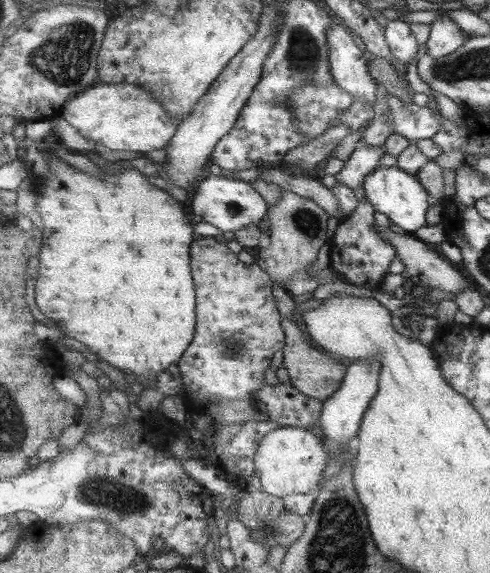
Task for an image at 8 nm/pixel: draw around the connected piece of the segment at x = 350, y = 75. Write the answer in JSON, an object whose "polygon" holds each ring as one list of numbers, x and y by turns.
{"polygon":[[334,18,334,23,328,26,327,39,328,46,331,47,331,74,335,82,348,93,351,93,354,99,358,98,370,105,375,105,378,91,376,79,369,71,369,62,364,57,364,51,354,41,354,33,345,24,338,24]]}

